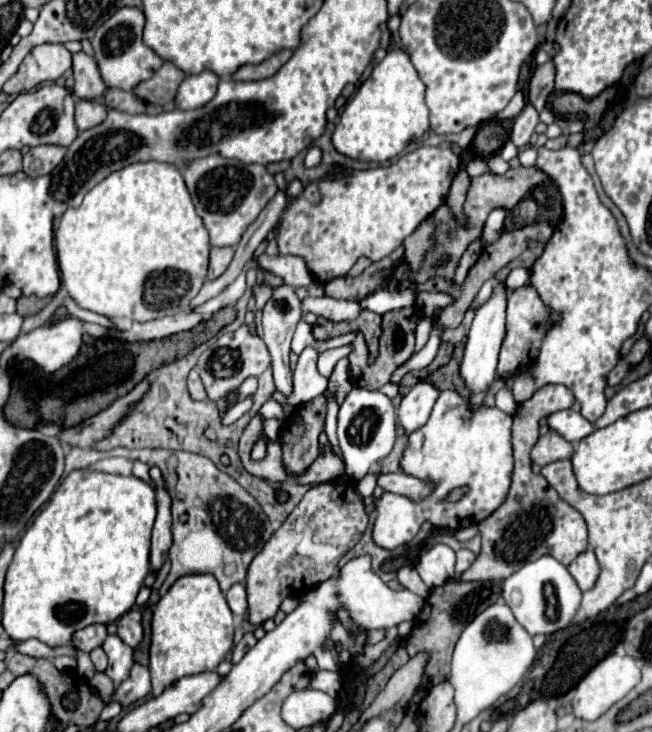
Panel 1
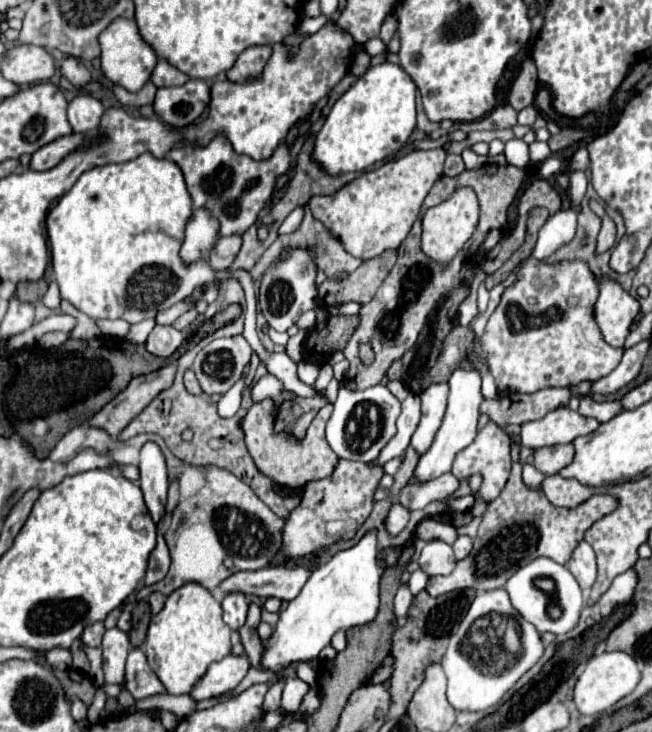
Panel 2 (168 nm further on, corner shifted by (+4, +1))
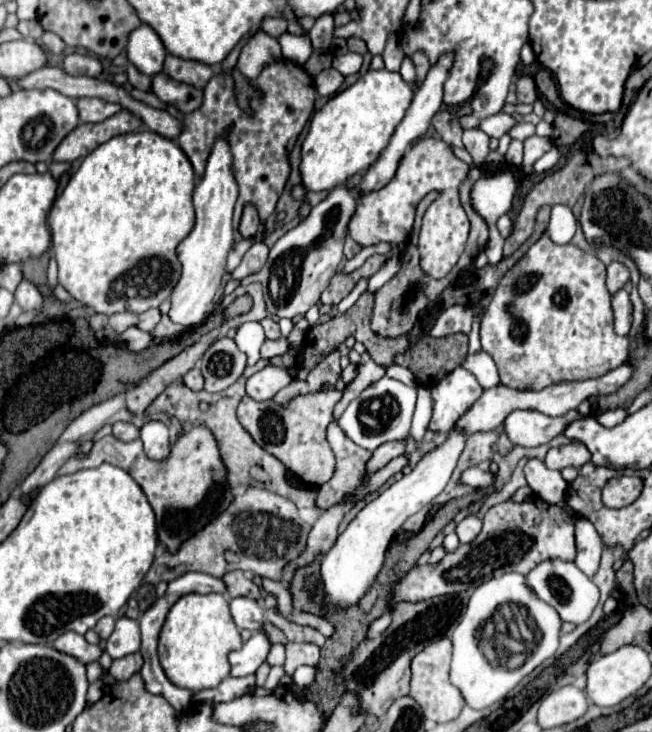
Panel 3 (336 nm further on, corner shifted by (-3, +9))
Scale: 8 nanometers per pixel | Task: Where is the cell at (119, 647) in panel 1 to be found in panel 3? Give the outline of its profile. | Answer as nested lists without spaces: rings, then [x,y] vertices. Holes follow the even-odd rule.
[[[122,617],[116,621],[116,627],[106,643],[106,653],[112,659],[126,657],[130,653],[140,651],[140,627],[136,619]]]

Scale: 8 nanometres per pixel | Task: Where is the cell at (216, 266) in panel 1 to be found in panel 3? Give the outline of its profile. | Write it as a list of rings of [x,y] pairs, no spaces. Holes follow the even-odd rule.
[[[248,203],[244,207],[244,213],[242,213],[242,221],[240,221],[240,233],[248,239],[248,237],[254,237],[260,229],[260,217],[258,217],[258,211],[252,203]]]

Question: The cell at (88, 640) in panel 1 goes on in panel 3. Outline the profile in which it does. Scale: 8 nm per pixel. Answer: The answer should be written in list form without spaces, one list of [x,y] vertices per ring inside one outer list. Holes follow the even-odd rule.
[[[102,617],[102,619],[96,623],[94,631],[96,631],[96,633],[102,637],[102,639],[106,639],[106,637],[112,633],[114,623],[116,623],[116,619],[114,619],[114,617]]]

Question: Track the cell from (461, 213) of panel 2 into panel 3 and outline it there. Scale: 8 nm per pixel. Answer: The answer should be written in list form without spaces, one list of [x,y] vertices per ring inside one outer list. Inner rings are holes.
[[[422,137],[406,151],[394,179],[388,185],[384,185],[380,191],[360,197],[356,213],[350,221],[352,239],[360,247],[378,245],[382,241],[388,241],[394,245],[402,243],[412,231],[418,201],[426,193],[436,189],[440,195],[424,213],[420,239],[418,239],[418,251],[420,251],[420,267],[426,275],[432,275],[434,279],[446,277],[450,269],[458,263],[468,239],[470,223],[466,219],[466,213],[459,199],[459,186],[466,179],[468,169],[470,167],[464,161],[460,161],[442,139]]]

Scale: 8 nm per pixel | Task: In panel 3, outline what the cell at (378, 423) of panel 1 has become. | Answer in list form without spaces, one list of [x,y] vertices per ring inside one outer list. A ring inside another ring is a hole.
[[[382,377],[380,381],[376,381],[368,389],[364,389],[360,393],[360,397],[348,405],[344,415],[338,419],[338,425],[356,445],[360,445],[368,451],[374,451],[382,443],[408,439],[414,405],[416,405],[416,387],[408,387],[402,381]]]

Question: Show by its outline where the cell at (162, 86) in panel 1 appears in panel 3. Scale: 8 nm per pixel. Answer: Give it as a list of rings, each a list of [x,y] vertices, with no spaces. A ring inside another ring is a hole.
[[[168,55],[164,61],[164,73],[180,83],[188,83],[188,85],[204,89],[214,71],[206,63],[200,63],[200,61],[194,63],[194,61],[180,59],[176,55]]]

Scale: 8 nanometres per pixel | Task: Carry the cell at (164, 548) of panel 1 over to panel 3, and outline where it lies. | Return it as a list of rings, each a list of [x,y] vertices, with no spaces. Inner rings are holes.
[[[148,421],[140,429],[140,439],[144,443],[144,451],[152,459],[164,459],[170,453],[170,437],[168,427],[162,421]]]

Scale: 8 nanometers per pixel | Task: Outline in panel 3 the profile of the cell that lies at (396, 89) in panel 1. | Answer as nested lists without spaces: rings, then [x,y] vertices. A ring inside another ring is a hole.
[[[386,69],[368,71],[352,87],[336,93],[310,121],[300,151],[302,185],[308,191],[332,191],[352,175],[368,169],[388,145],[412,97],[412,87],[402,81],[400,73]]]

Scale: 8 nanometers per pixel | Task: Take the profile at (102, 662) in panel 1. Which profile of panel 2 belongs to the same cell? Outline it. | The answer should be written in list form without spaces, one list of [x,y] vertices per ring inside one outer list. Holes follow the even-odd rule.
[[[82,647],[82,649],[90,663],[89,677],[98,683],[97,686],[101,686],[104,679],[102,649],[100,647]]]

